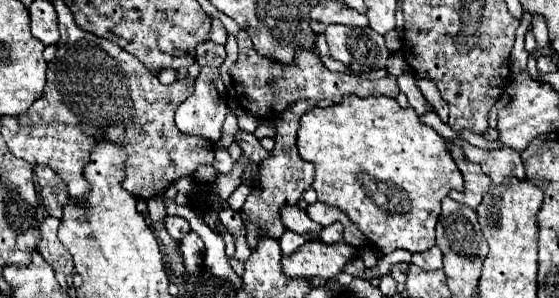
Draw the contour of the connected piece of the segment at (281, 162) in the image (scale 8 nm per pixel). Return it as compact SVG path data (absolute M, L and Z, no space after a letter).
M296 101L282 113L282 117L276 123L276 137L274 137L276 147L274 147L272 155L258 165L260 177L252 183L252 191L240 211L240 215L244 219L246 243L248 243L250 251L254 251L258 247L258 241L262 241L262 237L274 237L274 239L282 237L286 227L282 225L280 211L286 205L298 205L304 191L308 187L312 187L312 183L314 183L314 167L310 165L310 161L302 161L302 157L298 157L298 145L296 145L298 121L300 121L302 113L308 113L314 107L316 107L316 101Z

